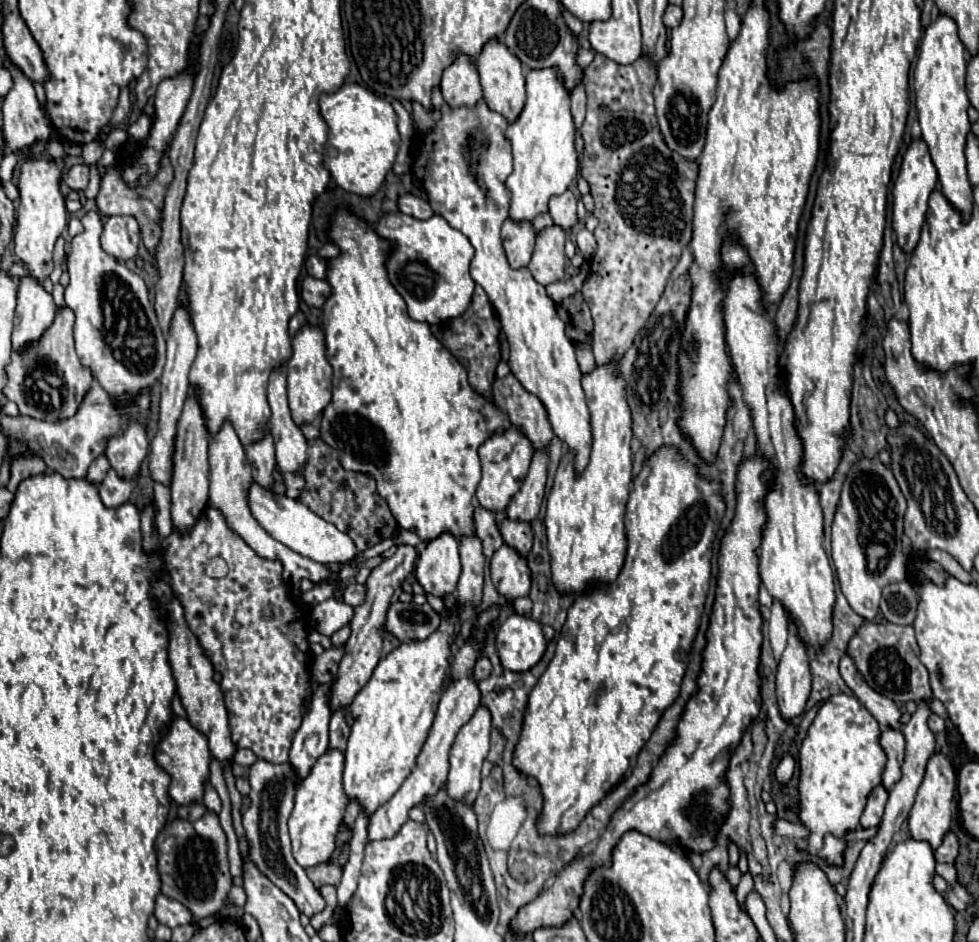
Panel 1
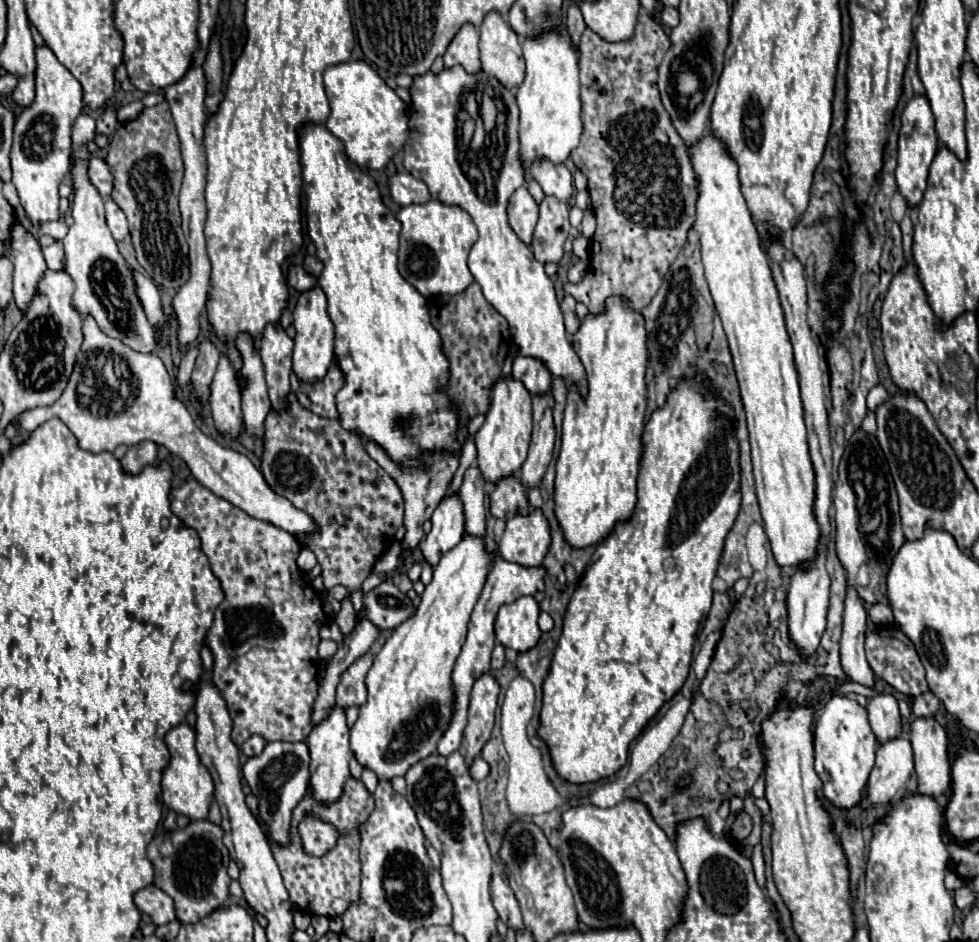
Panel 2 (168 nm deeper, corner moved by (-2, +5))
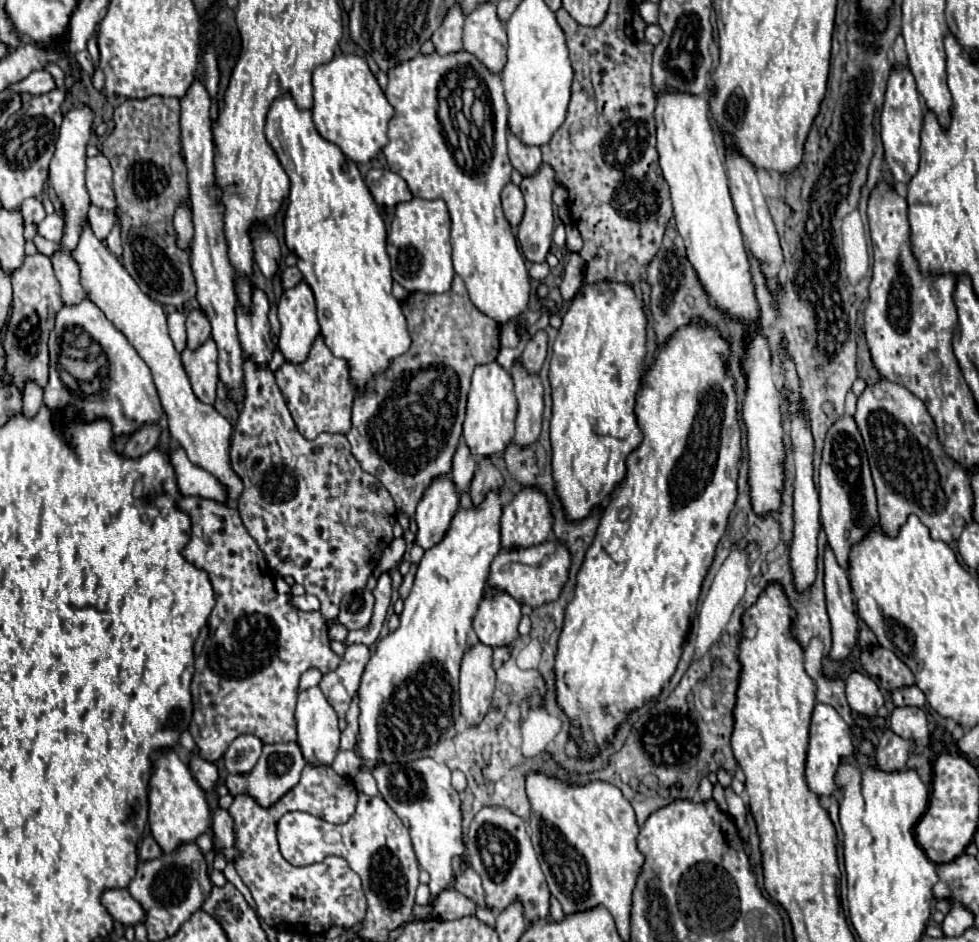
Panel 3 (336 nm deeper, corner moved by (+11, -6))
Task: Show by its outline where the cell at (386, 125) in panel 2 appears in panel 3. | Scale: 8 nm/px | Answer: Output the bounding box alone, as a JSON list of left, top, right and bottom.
[313,54,393,164]

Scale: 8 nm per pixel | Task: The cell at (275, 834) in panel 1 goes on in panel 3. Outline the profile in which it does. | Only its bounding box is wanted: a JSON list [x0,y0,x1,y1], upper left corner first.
[227,742,305,808]

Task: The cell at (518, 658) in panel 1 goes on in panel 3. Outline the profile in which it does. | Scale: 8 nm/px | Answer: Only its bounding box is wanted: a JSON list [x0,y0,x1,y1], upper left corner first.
[473,592,521,648]

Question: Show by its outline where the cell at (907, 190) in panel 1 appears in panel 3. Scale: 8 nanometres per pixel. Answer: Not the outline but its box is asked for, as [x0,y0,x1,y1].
[881,68,923,184]

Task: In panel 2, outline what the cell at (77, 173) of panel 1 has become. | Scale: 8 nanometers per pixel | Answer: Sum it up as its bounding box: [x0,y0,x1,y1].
[88,157,114,195]

